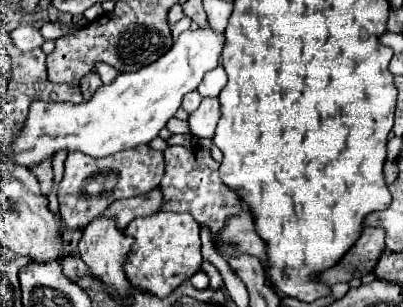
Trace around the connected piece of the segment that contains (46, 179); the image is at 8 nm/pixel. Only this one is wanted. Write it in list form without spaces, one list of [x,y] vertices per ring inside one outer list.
[[[49,158],[49,162],[41,162],[41,166],[31,170],[39,180],[41,194],[45,194],[45,196],[49,196],[51,188],[53,188],[53,166],[51,164],[53,164],[53,158]]]

